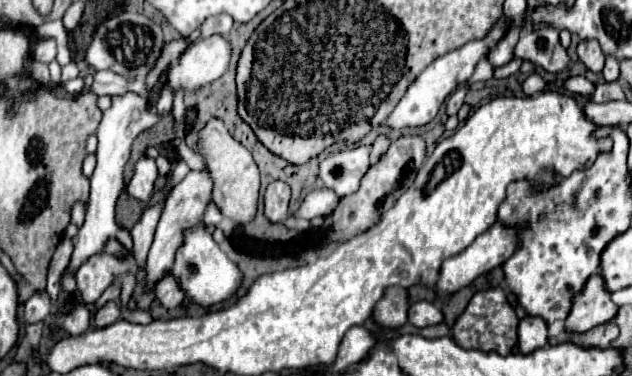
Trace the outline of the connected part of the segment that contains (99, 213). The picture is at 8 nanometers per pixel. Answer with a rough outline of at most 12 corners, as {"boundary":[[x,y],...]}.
{"boundary":[[128,92],[112,98],[96,130],[98,164],[66,272],[108,240],[132,140],[161,117]]}

